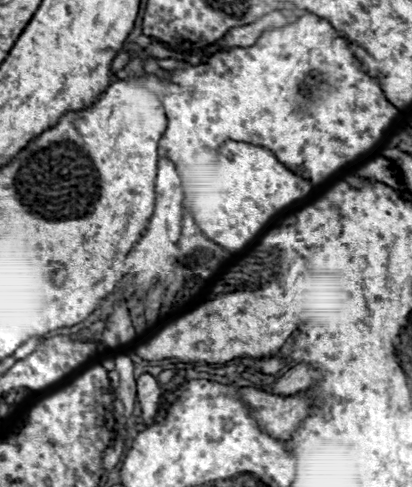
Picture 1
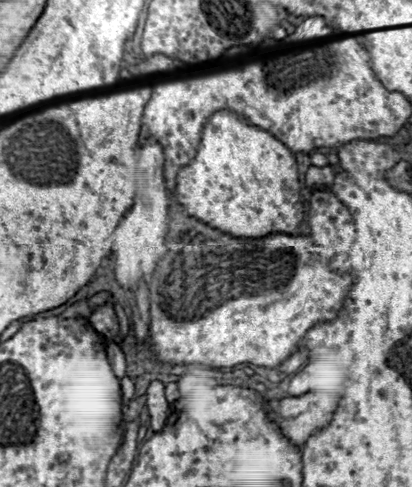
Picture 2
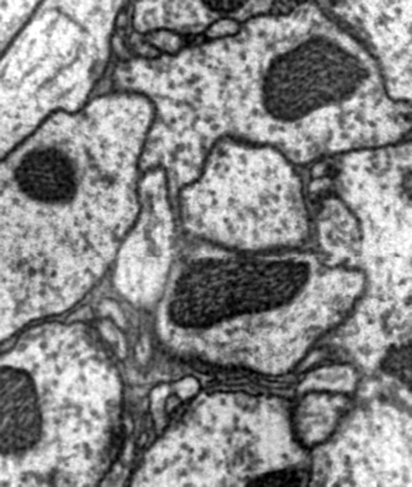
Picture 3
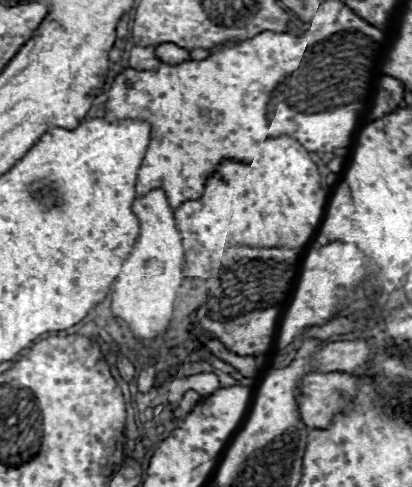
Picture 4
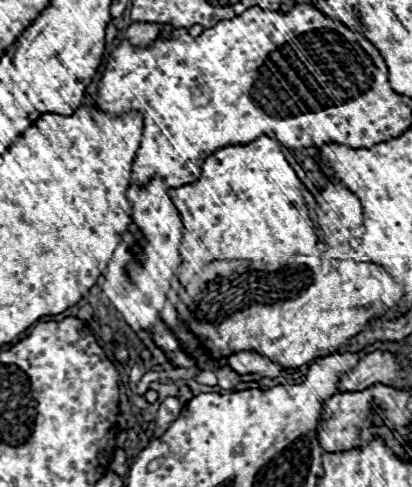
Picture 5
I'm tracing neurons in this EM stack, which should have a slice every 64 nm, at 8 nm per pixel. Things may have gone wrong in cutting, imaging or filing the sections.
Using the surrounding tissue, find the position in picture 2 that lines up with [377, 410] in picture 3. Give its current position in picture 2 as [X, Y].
[376, 406]

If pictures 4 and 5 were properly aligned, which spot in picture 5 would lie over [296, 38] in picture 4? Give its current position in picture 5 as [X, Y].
[284, 17]

